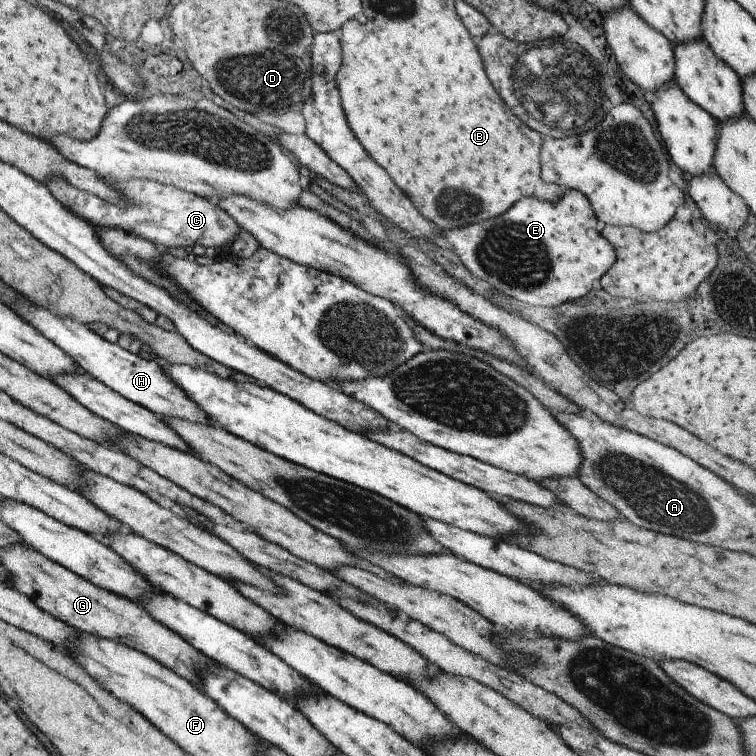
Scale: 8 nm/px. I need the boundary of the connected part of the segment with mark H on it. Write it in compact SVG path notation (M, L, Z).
M22 296L21 301L15 305L5 305L13 309L26 323L35 327L48 341L68 354L91 378L98 380L112 391L127 400L146 408L161 418L181 419L211 425L206 414L177 386L164 372L161 371L160 362L150 358L140 358L138 355L121 348L117 343L110 343L91 332L86 325L77 321L58 317L46 308L38 307Z

